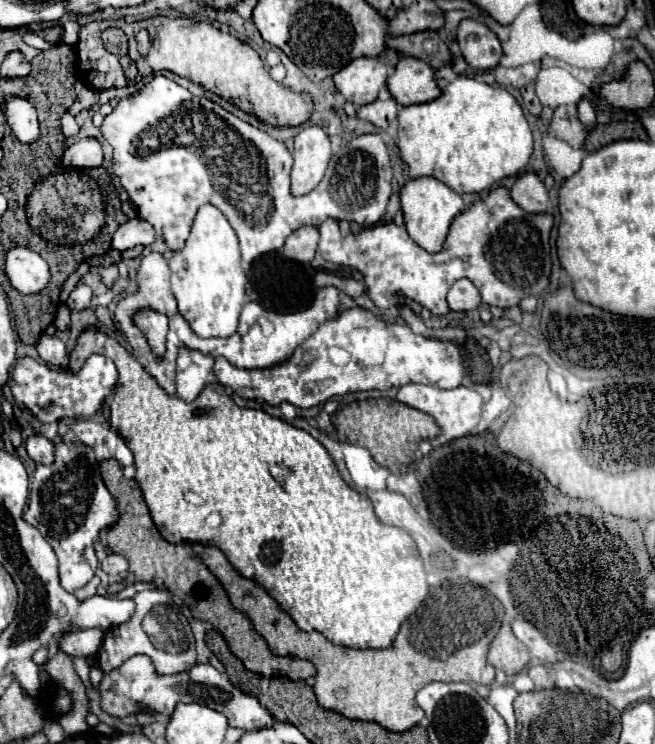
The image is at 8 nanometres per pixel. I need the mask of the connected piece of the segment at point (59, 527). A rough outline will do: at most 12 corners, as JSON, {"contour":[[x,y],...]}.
{"contour":[[93,448],[37,464],[27,514],[59,558],[67,592],[97,568],[119,518]]}

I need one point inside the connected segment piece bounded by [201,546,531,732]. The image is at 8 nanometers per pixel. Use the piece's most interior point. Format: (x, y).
(447, 639)

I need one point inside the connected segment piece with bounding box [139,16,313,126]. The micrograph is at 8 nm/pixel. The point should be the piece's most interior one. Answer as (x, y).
(221, 63)

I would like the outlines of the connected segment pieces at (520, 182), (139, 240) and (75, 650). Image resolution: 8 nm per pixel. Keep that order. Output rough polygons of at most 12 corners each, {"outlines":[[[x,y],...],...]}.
{"outlines":[[[535,172],[515,180],[511,198],[525,212],[545,212],[547,190]],[[141,218],[127,220],[113,236],[123,252],[155,240],[153,226]],[[99,628],[65,634],[59,646],[69,656],[93,656]]]}

